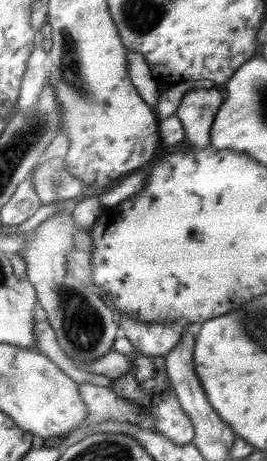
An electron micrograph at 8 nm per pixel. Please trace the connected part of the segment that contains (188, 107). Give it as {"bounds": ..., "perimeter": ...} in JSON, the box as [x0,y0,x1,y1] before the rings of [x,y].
{"bounds":[174,88,224,147],"perimeter":[[[191,88],[183,94],[174,113],[181,120],[185,139],[195,147],[210,145],[211,126],[219,106],[224,102],[218,89]]]}

